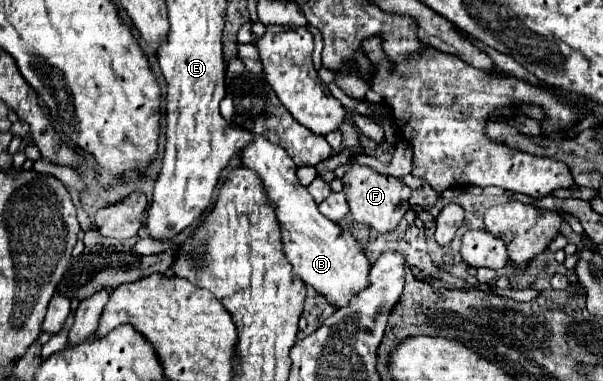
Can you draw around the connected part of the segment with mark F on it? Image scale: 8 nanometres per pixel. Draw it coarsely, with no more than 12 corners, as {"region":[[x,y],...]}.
{"region":[[352,163],[342,177],[350,213],[378,233],[394,231],[410,189]]}

